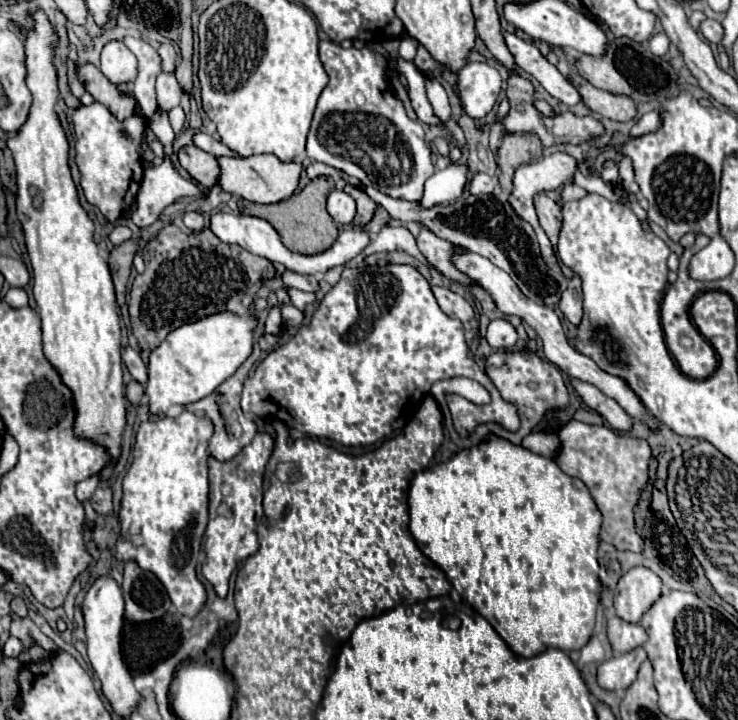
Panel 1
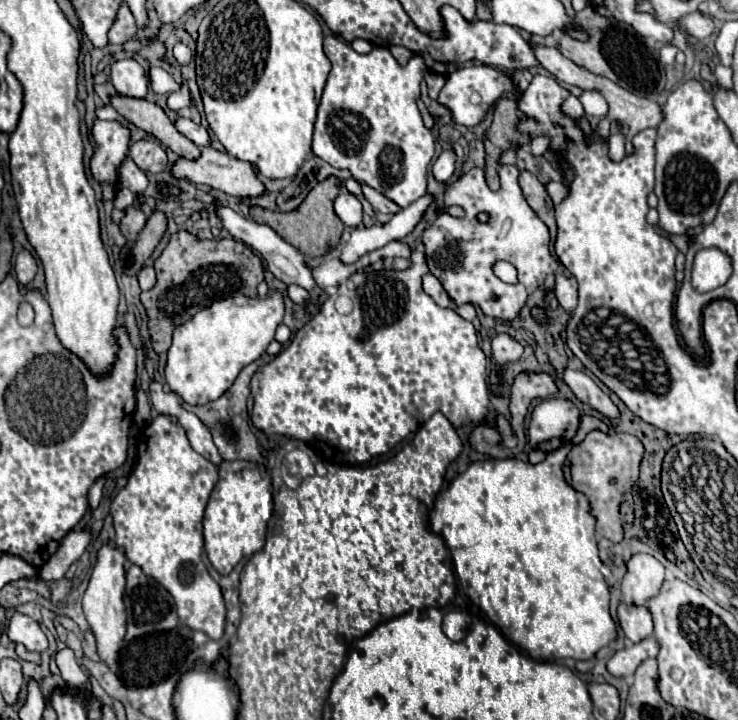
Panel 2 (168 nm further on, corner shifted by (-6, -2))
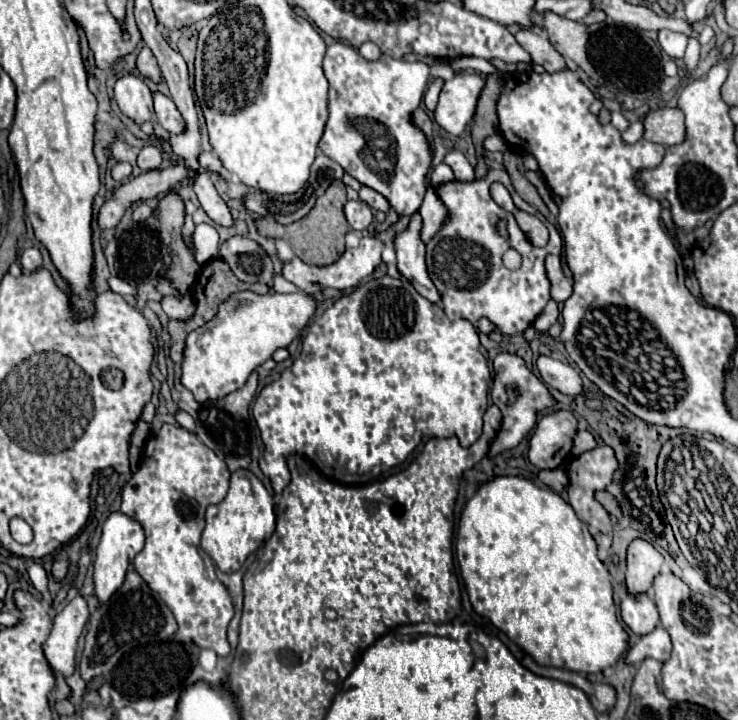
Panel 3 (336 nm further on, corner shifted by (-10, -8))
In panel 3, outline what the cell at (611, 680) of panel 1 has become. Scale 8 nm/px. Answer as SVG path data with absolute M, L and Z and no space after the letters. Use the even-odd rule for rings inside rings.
M656 628L654 632L642 636L626 654L626 664L640 664L644 658L654 658L658 662L666 662L670 658L672 642L664 628Z

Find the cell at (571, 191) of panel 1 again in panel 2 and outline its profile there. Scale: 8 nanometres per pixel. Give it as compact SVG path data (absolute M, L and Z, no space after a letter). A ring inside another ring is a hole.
M548 182L546 192L548 192L548 196L552 198L554 204L560 204L564 200L564 196L568 194L568 188L562 182Z

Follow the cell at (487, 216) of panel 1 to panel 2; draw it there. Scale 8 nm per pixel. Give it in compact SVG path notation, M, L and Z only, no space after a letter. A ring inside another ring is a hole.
M362 184L362 194L372 204L372 208L376 212L384 212L384 214L396 214L396 212L400 212L400 208L392 200L388 200L384 194L380 194L378 190L374 190L374 188L366 186L366 184Z

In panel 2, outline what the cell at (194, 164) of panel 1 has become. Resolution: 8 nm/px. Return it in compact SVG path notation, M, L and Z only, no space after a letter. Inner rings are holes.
M114 96L112 106L126 120L146 130L148 134L152 134L156 140L160 140L166 148L174 150L176 154L188 160L194 160L196 156L200 156L200 148L196 148L196 144L192 144L186 136L180 136L180 132L176 132L174 124L170 122L170 118L164 114L164 110L158 104L148 102L148 100L132 100L126 96Z

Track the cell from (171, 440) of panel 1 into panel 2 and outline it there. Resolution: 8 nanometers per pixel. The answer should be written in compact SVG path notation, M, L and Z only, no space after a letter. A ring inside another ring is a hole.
M158 416L144 430L144 440L140 446L140 456L134 472L128 478L128 484L116 494L110 506L116 528L116 544L126 552L126 558L140 566L144 574L158 580L174 598L178 608L178 618L192 630L204 632L212 640L220 640L226 630L226 606L220 592L220 586L208 574L202 562L202 518L208 504L210 492L218 482L218 466L192 450L184 428L178 422L172 422L170 416Z

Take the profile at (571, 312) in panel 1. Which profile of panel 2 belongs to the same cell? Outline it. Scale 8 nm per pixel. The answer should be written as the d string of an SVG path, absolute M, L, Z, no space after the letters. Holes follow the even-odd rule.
M556 272L556 282L554 282L554 296L558 298L560 306L566 312L572 312L576 308L578 300L578 284L574 278L566 278L564 274Z

